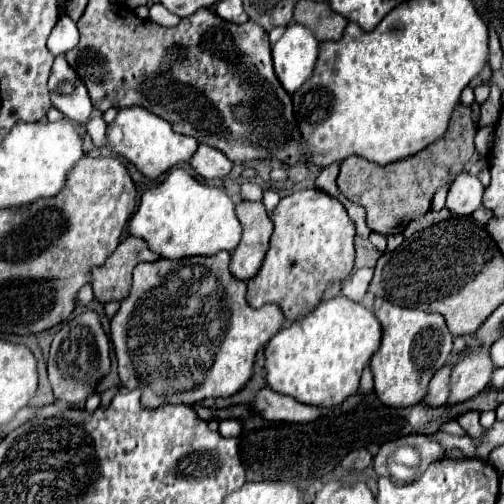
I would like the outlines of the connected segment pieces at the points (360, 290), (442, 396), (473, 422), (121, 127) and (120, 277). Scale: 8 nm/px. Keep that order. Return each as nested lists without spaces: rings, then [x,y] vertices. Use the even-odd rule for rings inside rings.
[[[360,268],[352,276],[348,276],[342,284],[342,296],[360,302],[368,290],[368,284],[372,280],[372,268]]]
[[[444,366],[442,370],[436,372],[436,376],[430,382],[430,390],[428,396],[424,398],[426,404],[446,404],[448,396],[450,396],[450,374],[452,374],[452,366]]]
[[[464,412],[462,416],[458,416],[458,424],[466,430],[466,434],[470,434],[470,436],[474,436],[474,438],[480,438],[482,436],[482,426],[480,426],[480,422],[478,422],[478,412]]]
[[[132,106],[132,108],[118,110],[114,122],[108,126],[106,146],[110,150],[114,150],[116,154],[124,156],[128,162],[132,162],[144,176],[158,178],[172,166],[176,166],[180,162],[190,162],[192,154],[198,148],[198,142],[192,136],[182,136],[182,134],[172,132],[170,124],[166,120],[158,118],[156,114],[152,114],[140,106]]]
[[[128,236],[120,242],[116,252],[102,264],[90,268],[94,298],[102,304],[112,300],[120,302],[130,294],[132,286],[132,270],[140,262],[156,262],[158,254],[154,254],[142,238]]]

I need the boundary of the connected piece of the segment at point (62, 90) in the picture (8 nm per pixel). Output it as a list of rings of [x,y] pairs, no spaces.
[[[58,56],[52,66],[52,74],[48,79],[50,100],[54,108],[58,108],[68,120],[76,124],[86,124],[92,112],[92,102],[86,92],[82,80],[68,68],[64,56]]]

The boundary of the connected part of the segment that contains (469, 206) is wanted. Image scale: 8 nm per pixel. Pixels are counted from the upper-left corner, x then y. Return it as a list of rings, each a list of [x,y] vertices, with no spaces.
[[[462,172],[456,176],[456,180],[452,182],[452,186],[448,190],[446,208],[452,214],[468,216],[482,206],[482,192],[484,192],[482,182],[476,176]]]

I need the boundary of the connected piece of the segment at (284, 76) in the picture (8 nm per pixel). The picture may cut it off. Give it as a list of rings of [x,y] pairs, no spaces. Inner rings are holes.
[[[290,24],[284,32],[284,36],[272,46],[272,58],[274,58],[274,70],[278,80],[282,82],[284,90],[288,94],[296,92],[312,74],[314,64],[316,64],[316,56],[318,56],[318,40],[312,36],[312,32],[308,32],[308,28],[300,26],[300,24]]]

